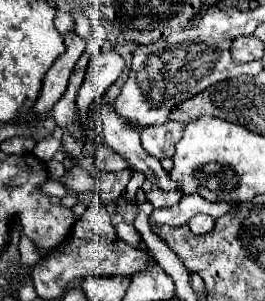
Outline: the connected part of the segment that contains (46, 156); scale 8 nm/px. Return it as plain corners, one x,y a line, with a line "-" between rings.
59,126
55,128
55,132
53,132
53,136
48,138
47,140
43,140
38,142
34,149
33,153
43,162
49,162
53,159
52,155
54,155
54,149
58,149
58,140
65,134
65,130
61,130

